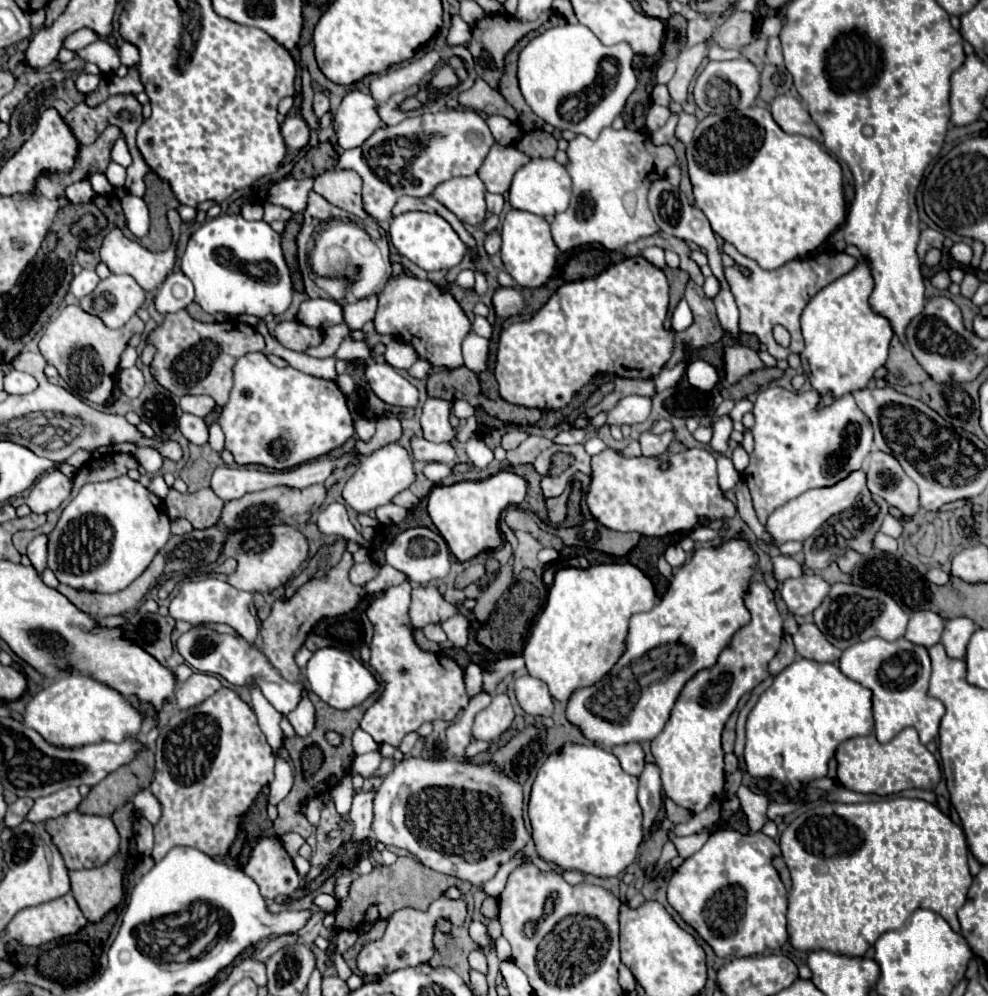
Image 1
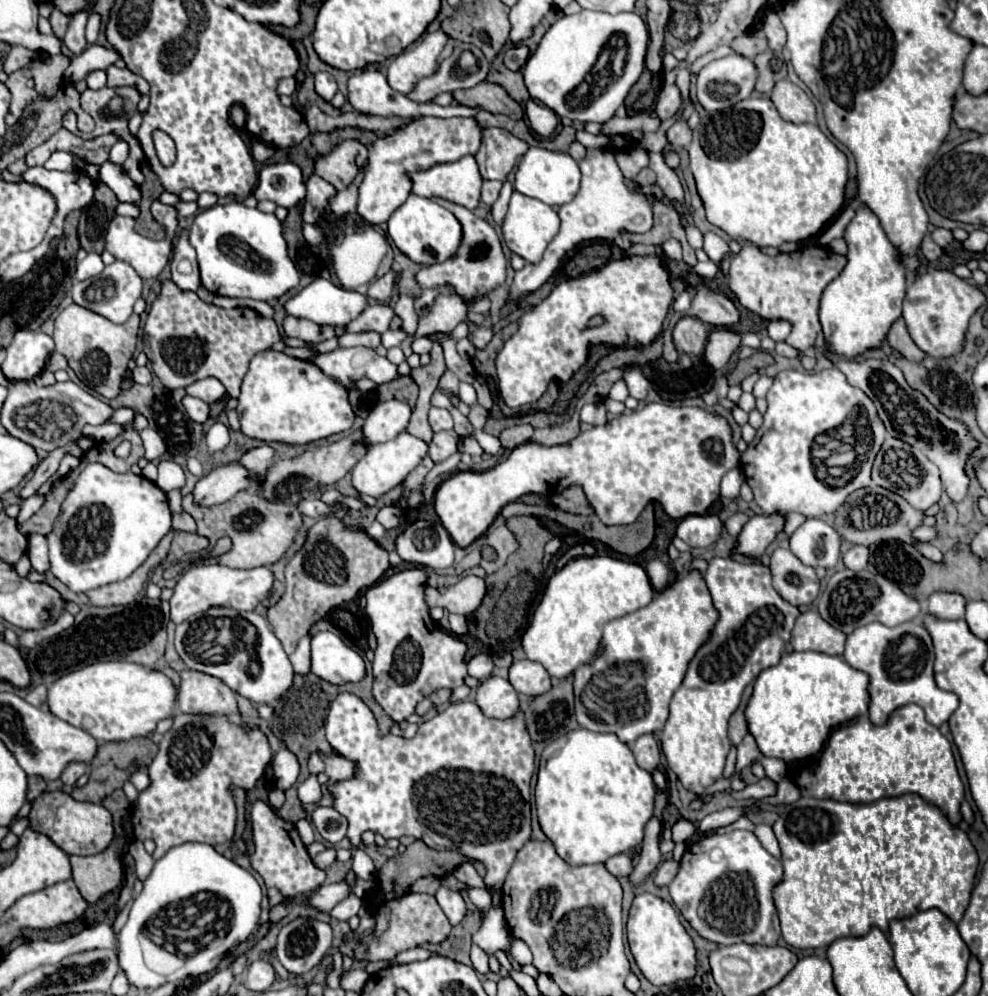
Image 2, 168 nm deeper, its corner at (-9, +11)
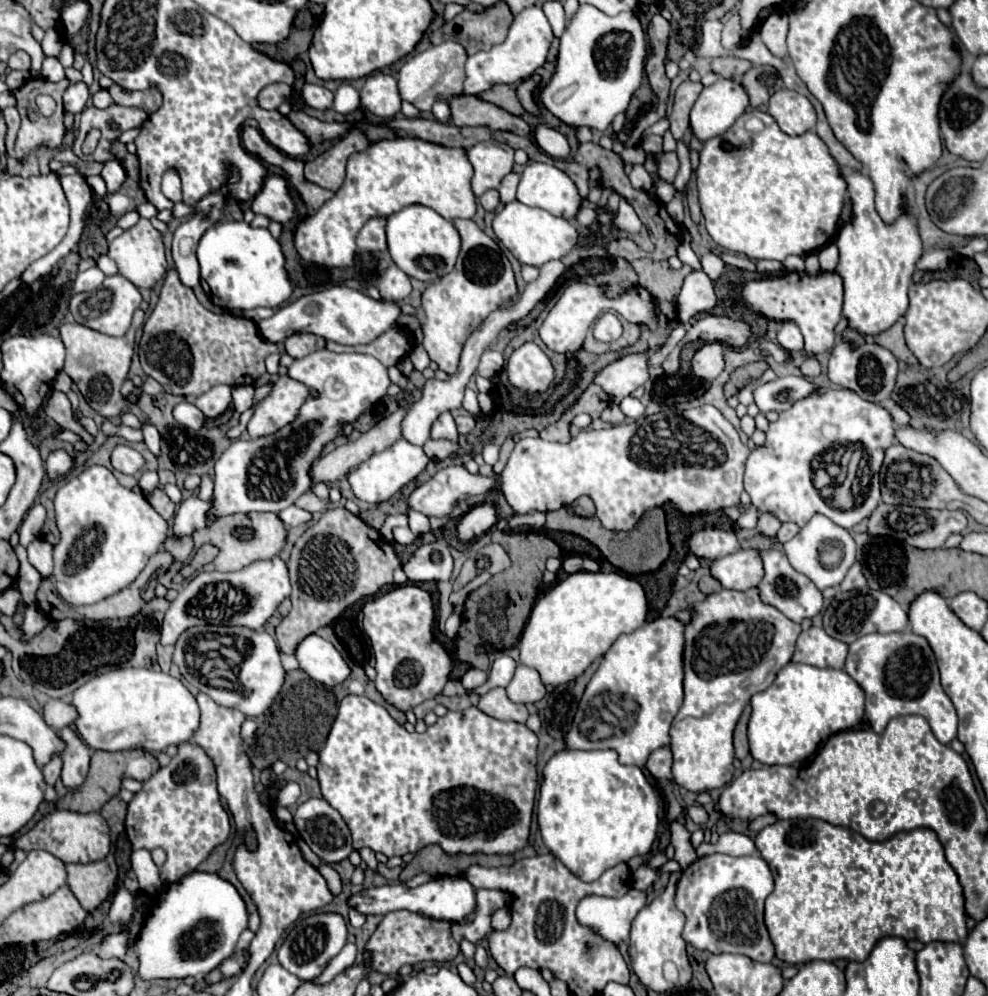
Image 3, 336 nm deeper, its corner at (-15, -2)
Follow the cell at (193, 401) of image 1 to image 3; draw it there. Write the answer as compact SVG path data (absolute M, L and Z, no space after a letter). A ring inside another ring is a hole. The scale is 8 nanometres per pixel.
M215 386L195 400L195 406L207 418L217 418L219 414L223 414L227 410L229 404L231 404L231 388L229 386Z

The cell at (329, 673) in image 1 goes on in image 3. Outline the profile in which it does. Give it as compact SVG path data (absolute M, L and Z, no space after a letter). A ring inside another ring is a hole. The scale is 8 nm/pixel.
M317 634L307 636L297 646L295 658L299 660L301 670L323 686L335 686L339 682L345 682L351 674L351 668L337 652L337 648Z

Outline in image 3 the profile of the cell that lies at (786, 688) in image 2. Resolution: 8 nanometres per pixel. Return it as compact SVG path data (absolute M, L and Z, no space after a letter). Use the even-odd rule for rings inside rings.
M789 662L767 690L751 698L751 706L751 756L767 766L791 766L811 758L831 734L855 728L865 714L865 694L845 670Z

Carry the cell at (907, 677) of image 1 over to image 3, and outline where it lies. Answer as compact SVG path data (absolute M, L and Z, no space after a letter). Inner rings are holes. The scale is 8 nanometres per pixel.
M911 630L867 634L849 644L845 672L865 690L867 722L877 734L881 734L895 716L919 714L929 722L941 744L949 744L957 736L955 708L939 684L935 654L923 636L917 636Z

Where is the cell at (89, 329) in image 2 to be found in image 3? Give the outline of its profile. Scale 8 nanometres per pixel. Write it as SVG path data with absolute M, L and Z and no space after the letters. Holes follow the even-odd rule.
M137 310L135 318L133 318L133 326L129 328L127 336L121 336L121 338L107 336L103 332L91 330L83 324L77 324L77 322L61 326L61 340L63 340L65 350L67 350L63 370L79 386L79 390L85 396L85 400L89 402L89 406L105 418L119 416L123 406L125 406L125 396L121 394L121 386L123 386L127 372L131 368L133 348L135 348L135 332L139 326L143 326L143 322L145 322L145 316L141 310Z

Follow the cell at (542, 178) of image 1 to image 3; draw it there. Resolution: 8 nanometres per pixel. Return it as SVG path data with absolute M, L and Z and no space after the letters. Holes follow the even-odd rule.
M529 162L521 174L517 200L571 220L579 212L583 198L563 170L543 162Z

